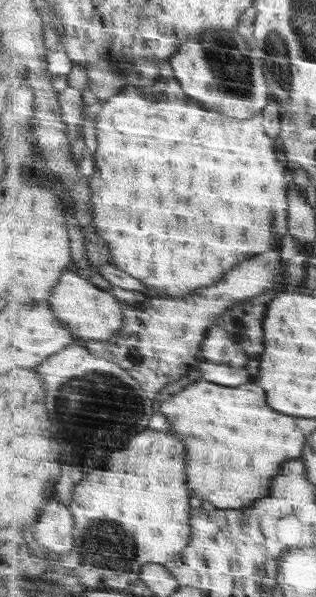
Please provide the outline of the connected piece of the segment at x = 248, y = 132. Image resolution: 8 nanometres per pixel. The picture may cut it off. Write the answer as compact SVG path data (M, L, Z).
M175 76L168 79L158 79L151 86L127 86L121 92L104 102L98 108L95 127L97 130L98 149L96 150L95 174L92 179L94 223L101 238L106 240L108 253L114 259L114 265L131 274L149 288L158 288L164 293L174 297L186 297L197 288L213 286L223 280L223 276L235 268L237 264L243 265L251 259L269 252L278 251L289 226L289 188L287 188L288 163L284 161L281 148L277 150L277 139L269 138L261 118L255 120L235 120L227 118L217 112L209 112L202 102L187 94L184 86Z

